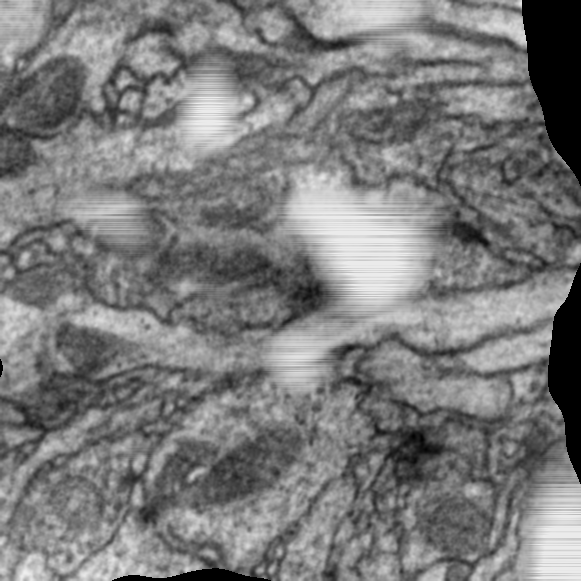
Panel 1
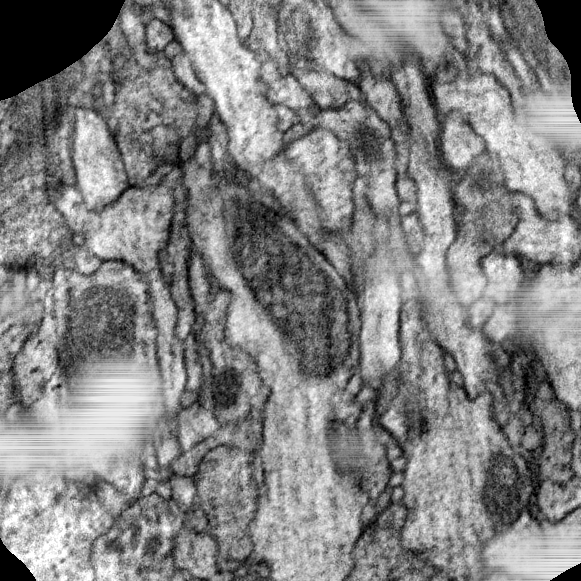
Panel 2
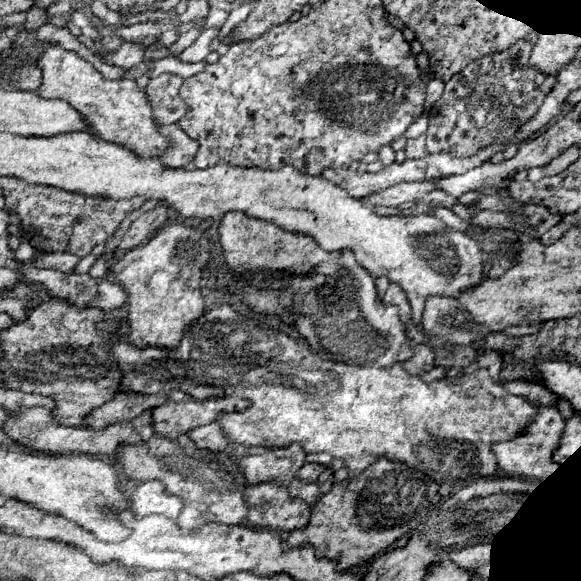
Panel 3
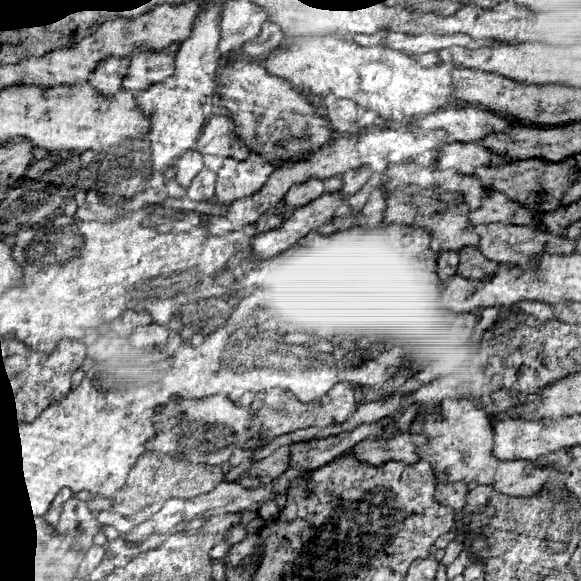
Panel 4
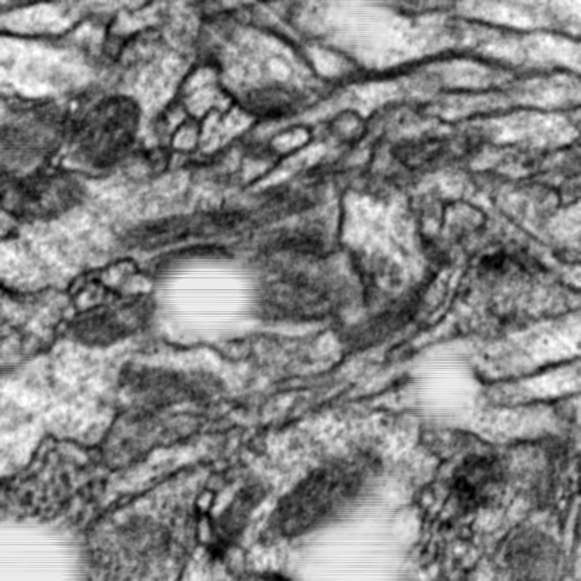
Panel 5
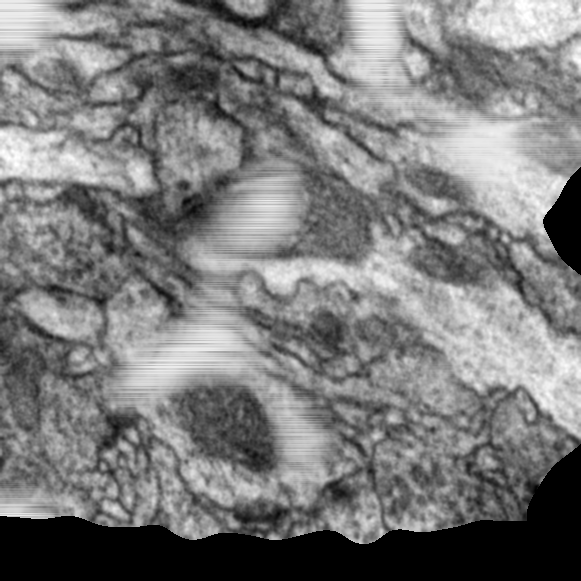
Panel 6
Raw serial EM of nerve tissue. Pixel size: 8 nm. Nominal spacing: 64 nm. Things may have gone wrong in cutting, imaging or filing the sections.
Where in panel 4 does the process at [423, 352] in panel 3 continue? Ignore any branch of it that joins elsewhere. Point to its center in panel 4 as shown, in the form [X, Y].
[129, 321]

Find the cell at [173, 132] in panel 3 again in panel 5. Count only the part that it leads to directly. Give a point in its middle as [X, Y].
[403, 399]

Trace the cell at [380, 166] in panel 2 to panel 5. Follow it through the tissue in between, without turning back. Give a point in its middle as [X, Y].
[431, 158]

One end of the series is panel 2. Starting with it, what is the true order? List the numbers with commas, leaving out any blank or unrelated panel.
2, 6, 4, 5, 1, 3

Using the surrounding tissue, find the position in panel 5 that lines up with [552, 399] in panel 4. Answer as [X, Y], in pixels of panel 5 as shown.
[537, 348]

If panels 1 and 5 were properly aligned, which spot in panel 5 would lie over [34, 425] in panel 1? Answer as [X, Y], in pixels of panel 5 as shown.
[98, 466]

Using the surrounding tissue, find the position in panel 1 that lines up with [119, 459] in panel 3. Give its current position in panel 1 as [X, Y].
[315, 50]

